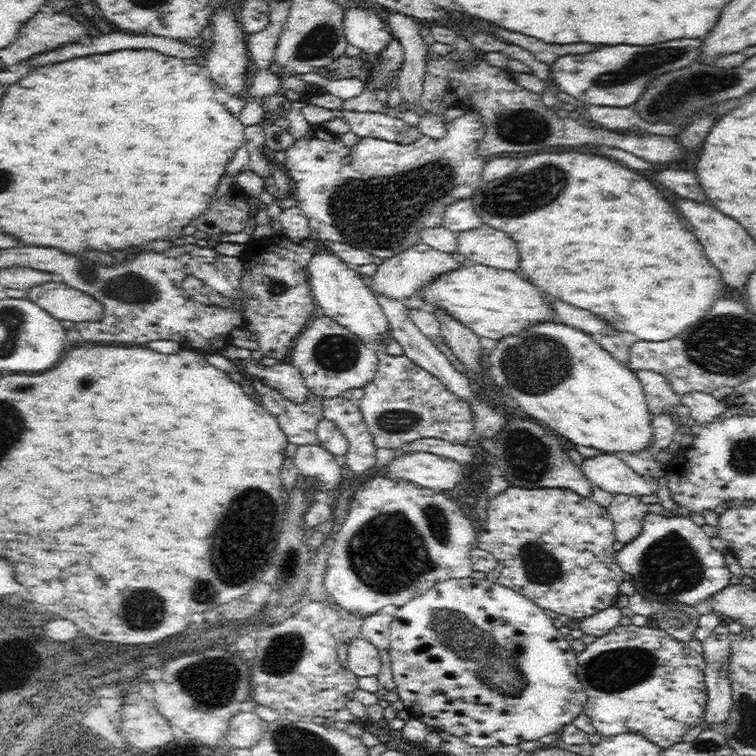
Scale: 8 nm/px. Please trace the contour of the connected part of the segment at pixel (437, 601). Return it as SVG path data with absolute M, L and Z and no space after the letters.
M471 577L448 579L436 583L424 594L418 594L406 604L398 608L393 615L389 644L391 656L391 671L395 680L394 697L399 698L405 704L410 718L432 726L437 732L448 732L461 738L466 744L479 746L480 748L499 747L502 745L520 744L524 740L538 740L550 733L559 733L561 729L574 722L588 702L588 693L584 685L577 678L577 653L570 649L568 640L558 628L552 624L551 618L546 616L544 609L540 608L533 600L488 579L479 580Z

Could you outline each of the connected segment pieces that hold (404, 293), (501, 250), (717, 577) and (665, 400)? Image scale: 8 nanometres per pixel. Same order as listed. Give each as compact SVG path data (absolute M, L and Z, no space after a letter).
M420 242L396 256L385 259L382 264L377 266L375 274L368 279L367 285L375 291L375 294L381 294L394 300L406 300L424 290L426 284L436 280L436 276L448 274L460 266L464 266L464 264L454 259L452 253L440 252L440 250Z
M483 222L478 228L457 233L457 239L456 251L469 263L518 270L516 244L504 231Z
M648 513L640 534L616 552L616 562L631 574L636 592L651 602L680 602L705 609L707 598L731 583L724 552L712 547L710 537L690 517Z
M638 370L635 373L642 383L650 414L659 415L673 412L681 405L681 396L672 392L670 383L665 376L650 370Z

